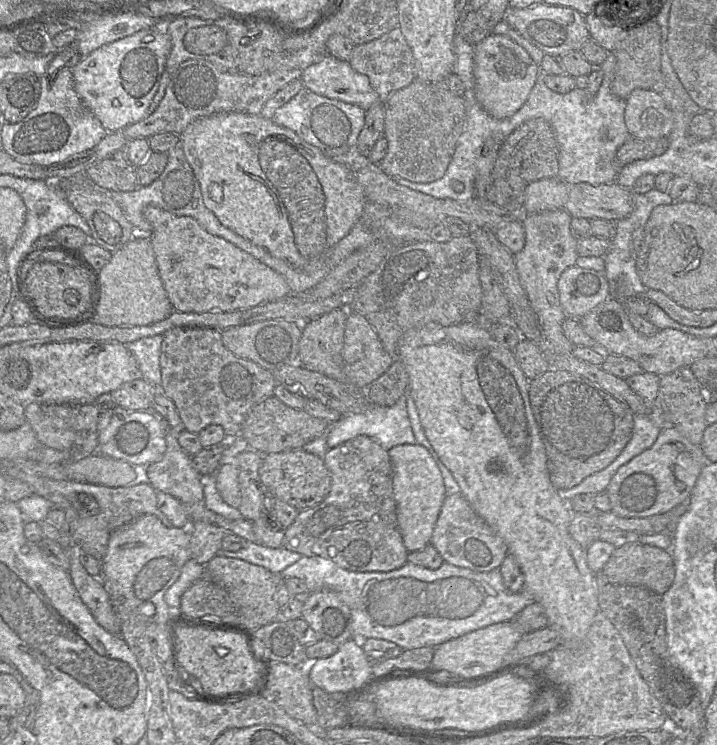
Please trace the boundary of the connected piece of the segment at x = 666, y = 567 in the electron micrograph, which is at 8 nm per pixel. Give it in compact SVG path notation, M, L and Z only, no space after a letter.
M636 542L615 548L602 573L612 584L644 586L662 596L673 583L675 567L673 558L665 550Z

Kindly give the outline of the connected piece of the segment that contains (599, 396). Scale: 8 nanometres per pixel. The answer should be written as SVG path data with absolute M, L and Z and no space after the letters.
M548 369L529 381L528 397L543 439L552 486L565 491L605 469L632 437L634 413L588 379L565 370Z

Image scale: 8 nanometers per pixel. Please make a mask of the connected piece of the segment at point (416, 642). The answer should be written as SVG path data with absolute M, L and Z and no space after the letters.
M249 541L238 551L220 549L217 555L241 559L264 567L272 573L280 574L284 579L301 579L306 583L309 593L321 589L333 591L350 609L352 639L360 641L369 638L383 639L395 643L404 651L422 647L435 648L487 626L512 621L527 605L534 602L532 596L525 590L518 593L510 592L504 585L499 568L489 572L475 572L444 561L438 569L430 570L406 562L401 568L390 572L352 572L321 557L302 556L284 547L270 548Z

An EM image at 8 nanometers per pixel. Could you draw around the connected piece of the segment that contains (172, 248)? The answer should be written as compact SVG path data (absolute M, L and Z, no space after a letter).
M153 205L144 208L143 216L150 224L158 274L174 311L239 311L291 293L283 275L225 239L208 233L195 219L177 216Z

